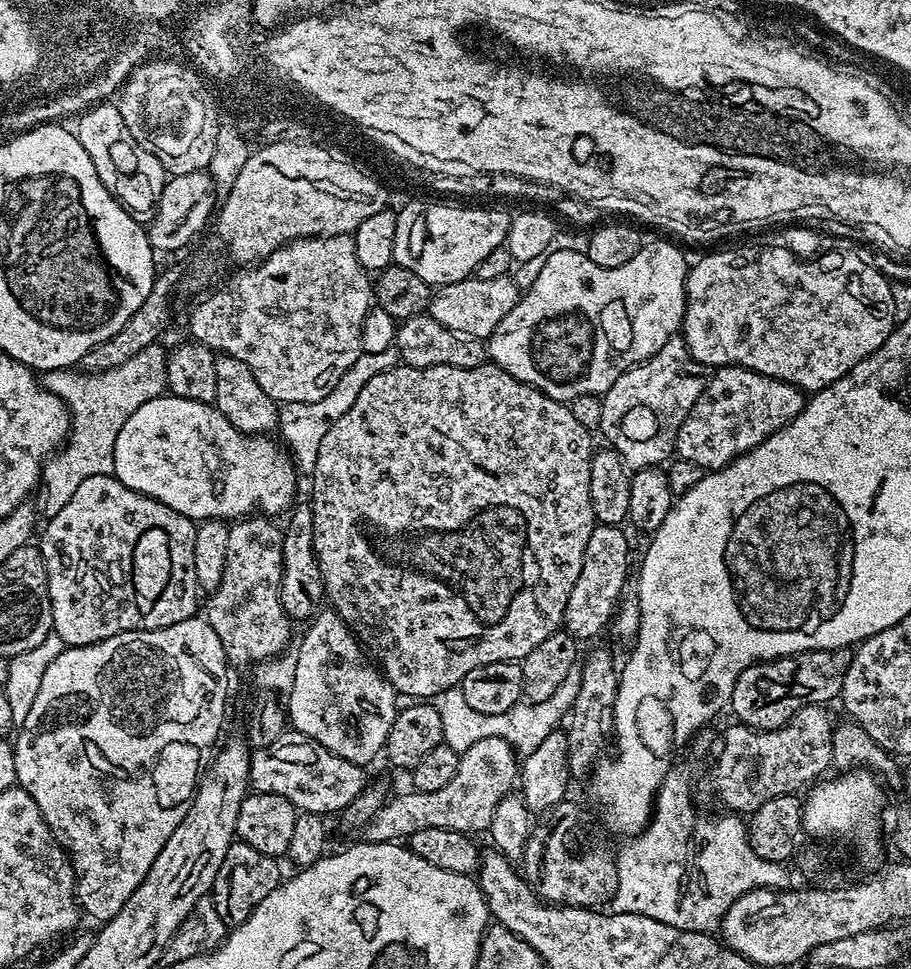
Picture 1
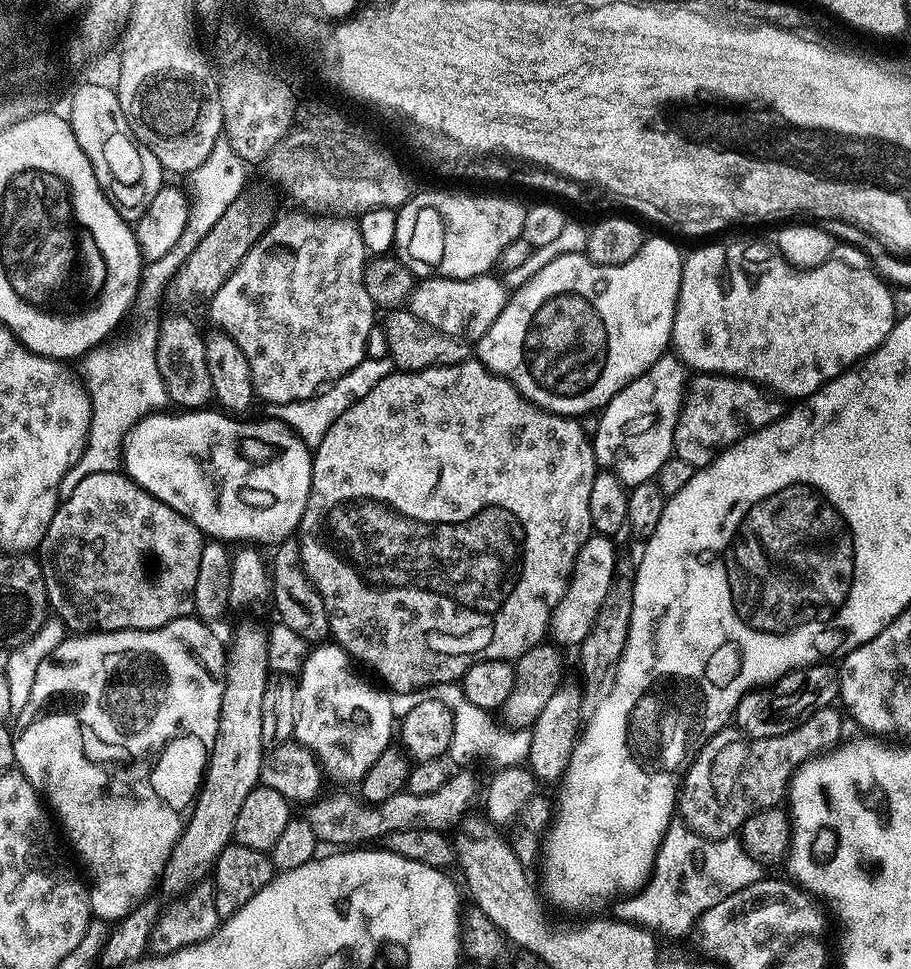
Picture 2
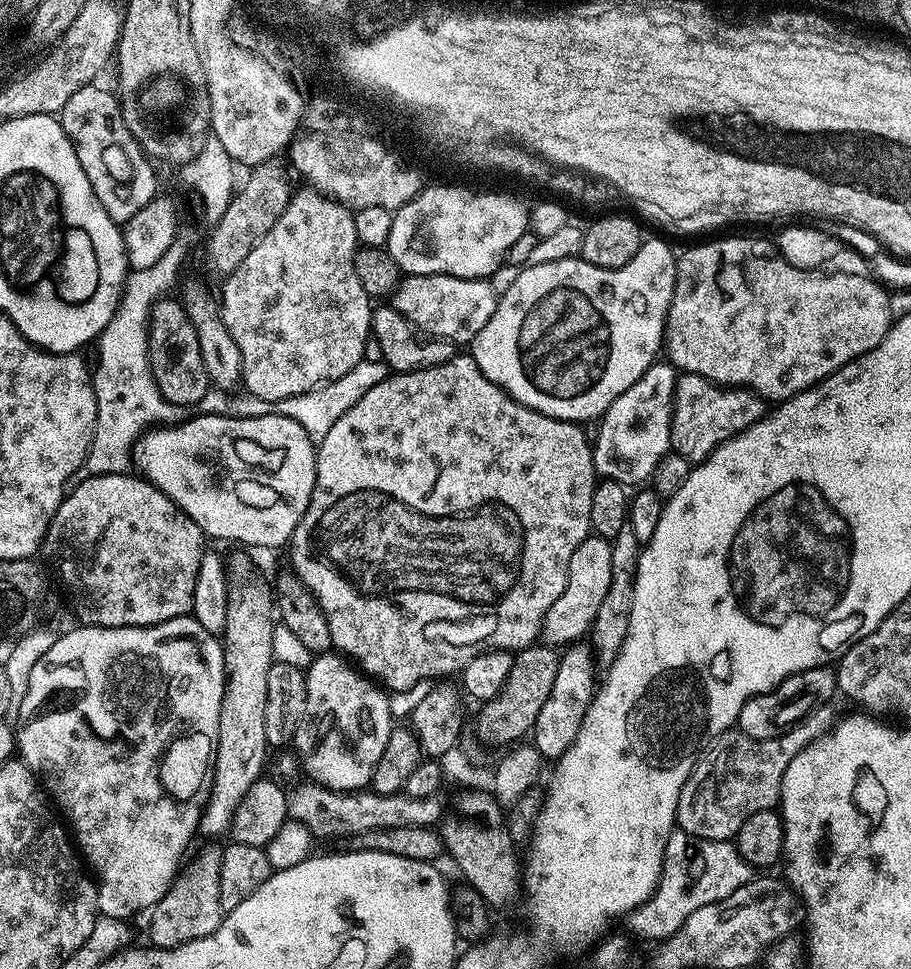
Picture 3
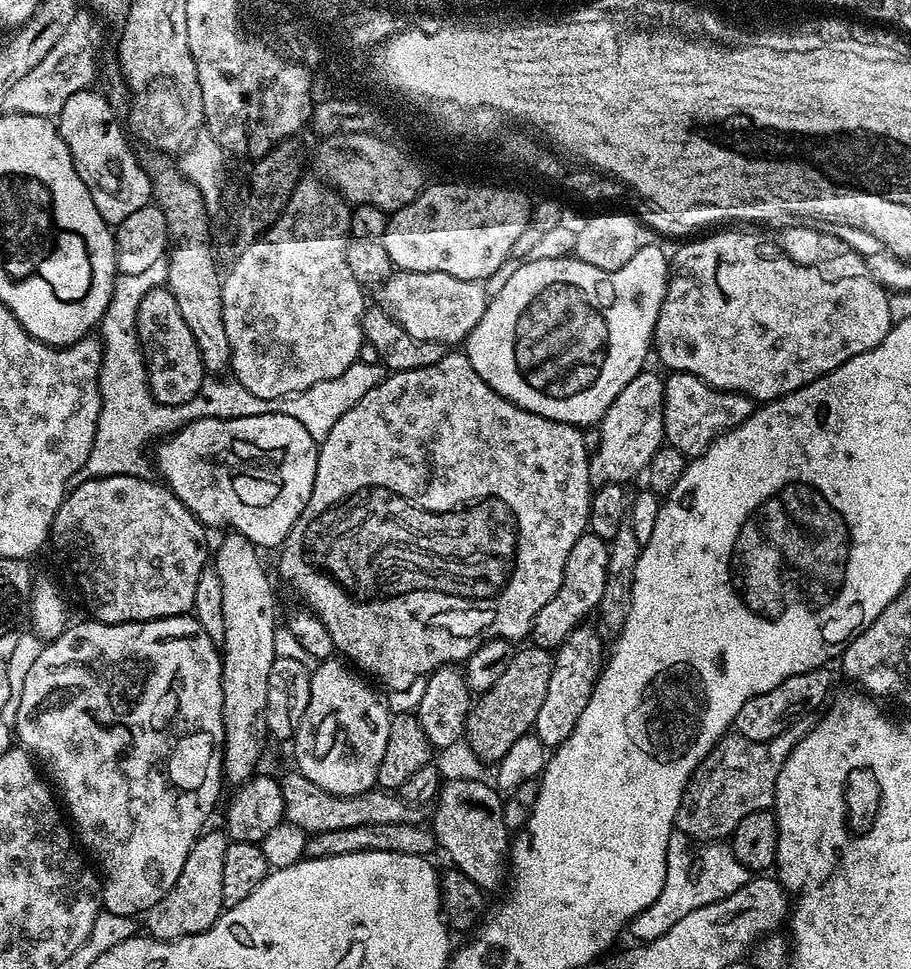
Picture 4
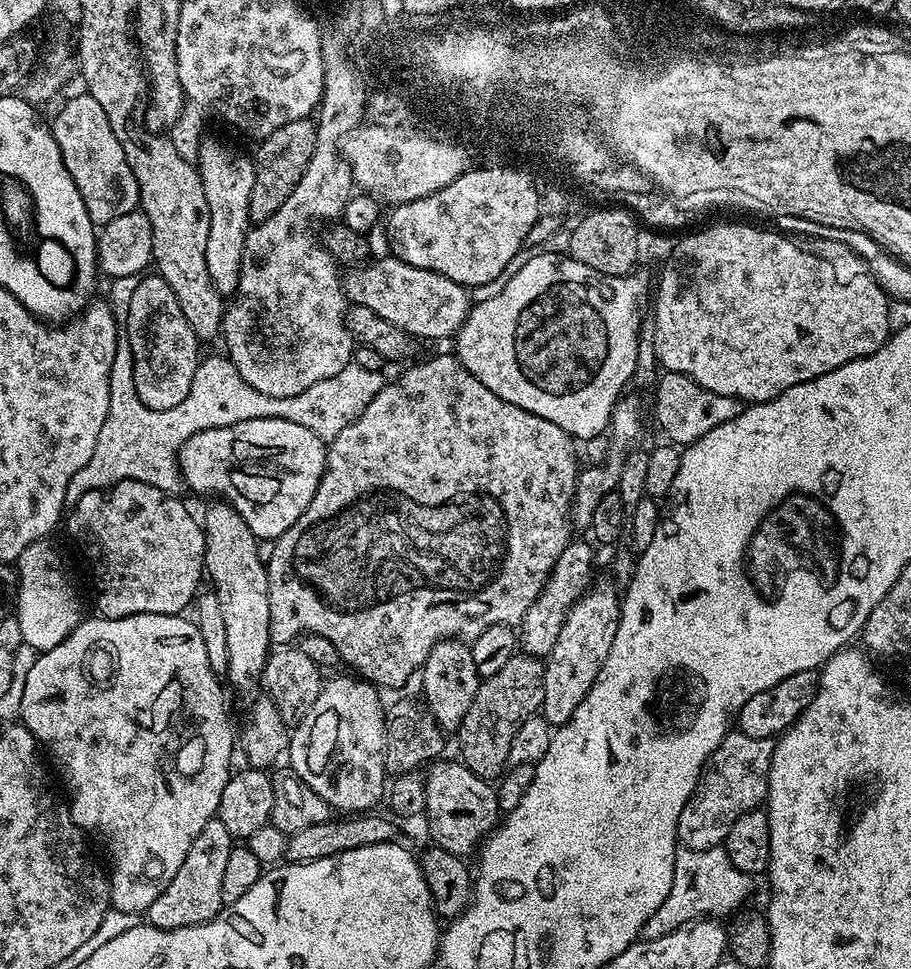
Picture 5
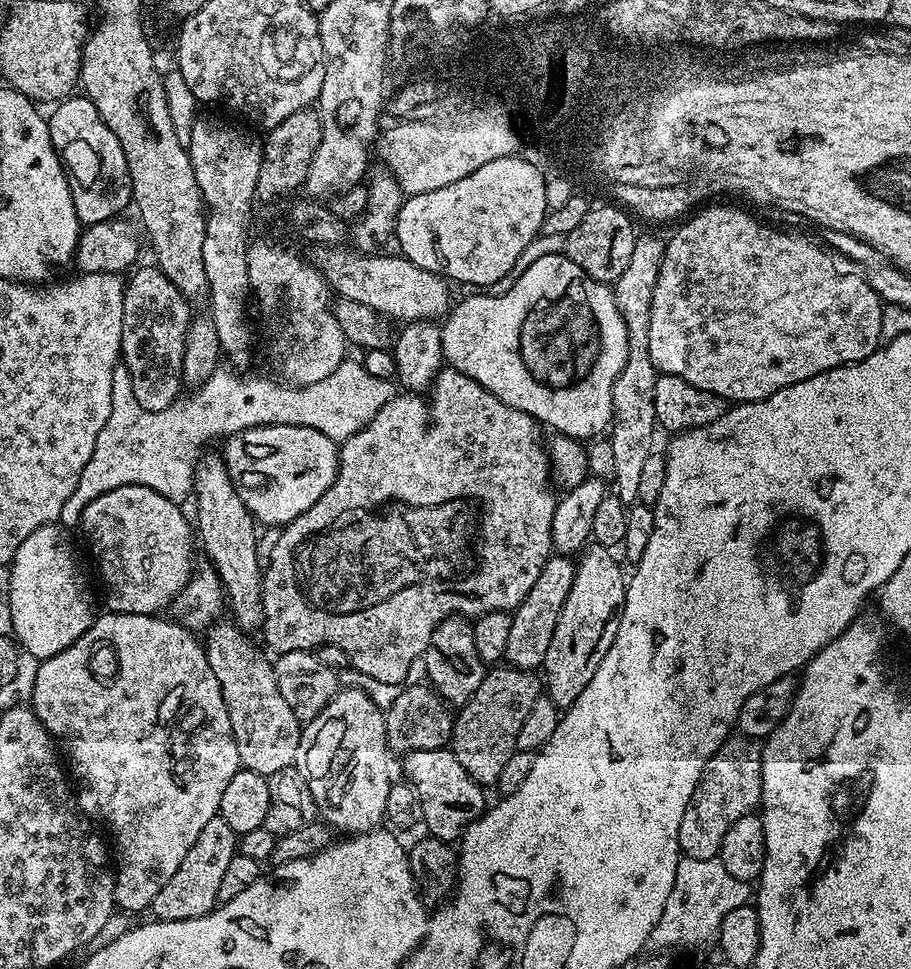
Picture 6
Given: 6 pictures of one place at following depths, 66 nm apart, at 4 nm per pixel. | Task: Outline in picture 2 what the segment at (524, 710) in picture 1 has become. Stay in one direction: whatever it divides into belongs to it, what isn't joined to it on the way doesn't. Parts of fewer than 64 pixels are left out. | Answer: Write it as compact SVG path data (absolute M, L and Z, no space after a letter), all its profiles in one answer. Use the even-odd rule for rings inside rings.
M459 683L437 684L434 696L448 707L454 720L454 730L447 750L447 755L453 761L472 760L475 756L493 756L500 766L520 766L527 761L532 741L532 732L527 727L509 726L504 722L495 724L492 721L493 713L489 709L474 706L474 702L464 696L464 689Z

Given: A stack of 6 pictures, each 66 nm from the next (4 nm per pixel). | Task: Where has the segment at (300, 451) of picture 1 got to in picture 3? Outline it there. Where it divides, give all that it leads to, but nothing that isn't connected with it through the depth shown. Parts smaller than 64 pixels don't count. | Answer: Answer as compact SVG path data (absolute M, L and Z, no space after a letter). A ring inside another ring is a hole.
M363 359L357 362L354 370L342 374L342 378L327 381L320 387L314 388L306 394L298 394L294 398L263 400L251 394L240 396L241 394L210 390L200 400L198 408L201 413L214 416L237 416L238 418L281 416L282 418L292 418L294 422L298 422L298 426L302 426L302 430L306 430L306 434L313 444L318 446L322 442L322 438L326 438L330 426L334 426L334 422L338 422L338 418L342 418L342 414L346 414L346 410L350 410L350 406L354 406L354 402L358 402L358 398L363 398L373 386L378 386L378 382L382 382L389 374L390 369L383 360L370 362Z

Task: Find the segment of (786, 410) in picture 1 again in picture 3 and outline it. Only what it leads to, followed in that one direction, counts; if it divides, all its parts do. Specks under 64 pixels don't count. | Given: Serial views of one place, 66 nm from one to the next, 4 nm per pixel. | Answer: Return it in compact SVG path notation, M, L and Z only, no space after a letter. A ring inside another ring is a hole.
M693 372L677 375L676 393L672 399L671 451L686 458L689 465L702 464L718 445L739 436L764 419L765 415L764 397L753 392L751 388L716 384L710 378L702 378Z

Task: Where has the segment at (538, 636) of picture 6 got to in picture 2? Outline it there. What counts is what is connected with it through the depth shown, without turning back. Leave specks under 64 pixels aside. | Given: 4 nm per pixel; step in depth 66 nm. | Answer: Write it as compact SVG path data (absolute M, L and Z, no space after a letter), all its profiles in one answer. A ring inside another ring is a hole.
M593 534L578 550L578 558L576 566L572 571L572 578L568 582L568 588L564 592L562 598L558 602L558 606L553 609L552 619L550 621L550 636L557 645L565 646L564 644L573 644L579 646L595 624L595 619L598 618L599 610L602 609L602 602L606 599L607 591L610 590L612 581L618 575L616 568L616 548L613 537Z

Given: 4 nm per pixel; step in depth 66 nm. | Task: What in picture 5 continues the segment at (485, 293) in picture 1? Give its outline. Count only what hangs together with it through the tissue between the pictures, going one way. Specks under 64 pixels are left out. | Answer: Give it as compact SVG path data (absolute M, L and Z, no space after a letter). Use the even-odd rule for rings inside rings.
M392 254L385 260L374 260L349 267L343 273L344 294L352 304L367 306L413 338L444 340L447 336L448 339L455 337L468 317L469 289L434 270L410 266Z

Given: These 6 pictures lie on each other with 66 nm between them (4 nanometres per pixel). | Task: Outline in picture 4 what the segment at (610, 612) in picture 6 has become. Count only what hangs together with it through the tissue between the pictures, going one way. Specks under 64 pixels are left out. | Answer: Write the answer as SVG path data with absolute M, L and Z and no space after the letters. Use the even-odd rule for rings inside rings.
M581 626L573 630L555 649L552 657L550 690L546 690L546 698L538 710L534 725L534 735L543 742L545 749L555 750L559 744L566 742L566 738L570 738L570 734L574 734L574 726L578 726L578 718L582 718L586 702L590 702L590 694L605 663L606 644L604 648L599 634L588 627Z

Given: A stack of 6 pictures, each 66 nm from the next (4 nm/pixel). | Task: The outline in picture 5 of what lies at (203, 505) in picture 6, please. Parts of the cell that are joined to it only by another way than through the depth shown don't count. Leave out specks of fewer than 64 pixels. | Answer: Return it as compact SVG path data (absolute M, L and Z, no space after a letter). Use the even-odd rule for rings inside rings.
M212 502L208 509L202 515L202 527L204 529L204 571L207 579L212 579L211 587L218 598L218 606L222 606L222 622L226 626L226 648L228 650L228 671L226 673L226 680L228 679L234 687L240 692L248 692L255 686L256 682L263 677L264 664L268 660L270 649L273 647L272 639L270 638L270 590L268 589L268 569L266 567L265 557L260 556L260 548L262 548L261 541L257 540L254 533L250 530L250 526L246 526L246 522L242 522L242 518L238 514L238 510L234 510L231 504L223 502Z

